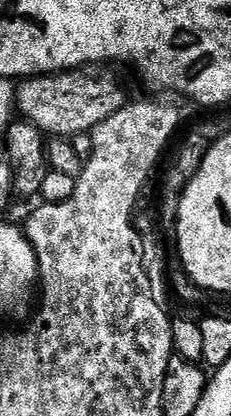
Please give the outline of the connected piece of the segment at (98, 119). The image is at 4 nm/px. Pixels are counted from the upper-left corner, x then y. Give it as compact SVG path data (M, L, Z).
M86 65L75 71L59 71L56 75L34 75L22 79L16 84L16 114L29 120L49 137L72 137L77 133L93 132L99 124L107 121L107 117L111 117L111 113L119 113L127 102L125 87L113 71L116 70L109 65Z

